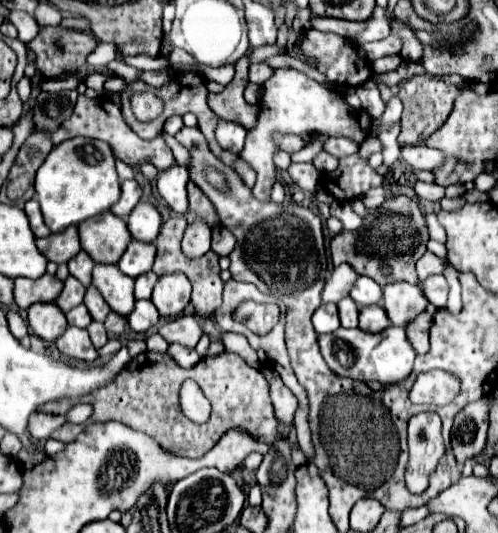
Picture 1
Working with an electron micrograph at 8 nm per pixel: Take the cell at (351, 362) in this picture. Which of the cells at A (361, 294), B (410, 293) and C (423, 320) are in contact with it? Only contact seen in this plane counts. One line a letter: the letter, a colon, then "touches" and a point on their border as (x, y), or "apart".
A: apart
B: touches (397, 325)
C: touches (409, 341)

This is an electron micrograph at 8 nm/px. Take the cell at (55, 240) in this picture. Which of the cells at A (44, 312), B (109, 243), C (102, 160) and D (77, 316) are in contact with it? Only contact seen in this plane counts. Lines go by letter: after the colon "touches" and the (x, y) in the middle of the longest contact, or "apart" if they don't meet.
A: apart
B: touches (78, 237)
C: touches (65, 229)
D: apart

